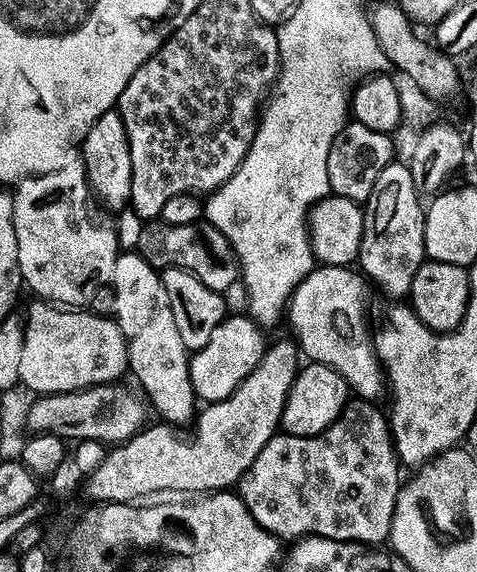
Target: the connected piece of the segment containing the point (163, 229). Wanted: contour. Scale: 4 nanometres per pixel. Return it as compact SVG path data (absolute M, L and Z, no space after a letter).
M149 221L137 235L136 254L143 256L152 267L164 269L178 267L203 281L207 289L212 291L228 292L228 287L238 282L239 264L233 246L215 229L212 223L161 223Z

